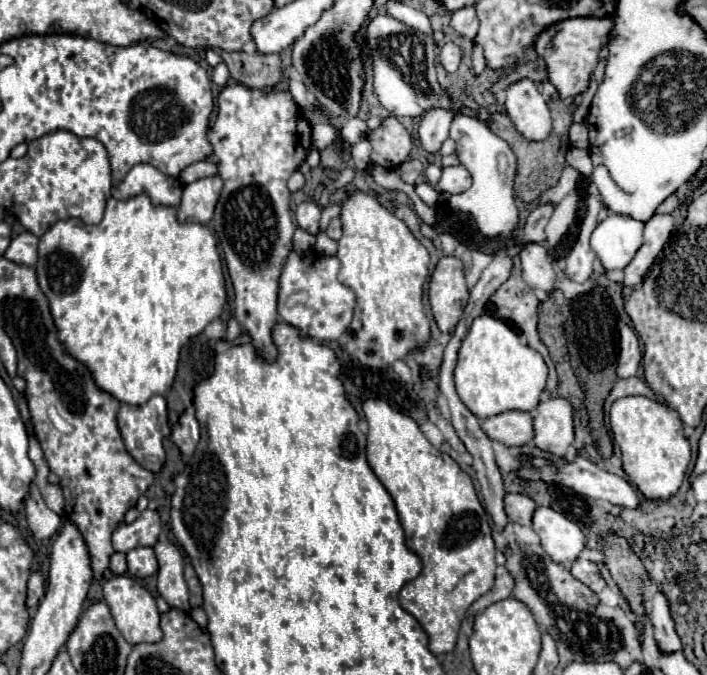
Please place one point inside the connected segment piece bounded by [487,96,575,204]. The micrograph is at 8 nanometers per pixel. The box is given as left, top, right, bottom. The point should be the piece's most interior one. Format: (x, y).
(539, 164)

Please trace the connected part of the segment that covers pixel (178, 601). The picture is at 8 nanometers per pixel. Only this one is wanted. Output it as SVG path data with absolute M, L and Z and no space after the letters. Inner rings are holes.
M163 540L155 544L155 554L159 560L159 578L157 578L157 588L159 594L167 600L171 608L177 608L185 614L189 614L189 590L183 580L183 558L179 550Z

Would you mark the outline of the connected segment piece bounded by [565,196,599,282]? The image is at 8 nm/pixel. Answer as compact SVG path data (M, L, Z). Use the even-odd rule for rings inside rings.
M589 196L589 202L587 204L589 204L589 216L585 218L585 222L581 226L581 232L579 232L579 238L577 238L575 246L567 254L565 274L571 280L575 280L575 282L589 280L589 276L593 272L593 262L595 262L595 252L589 246L589 236L591 236L591 232L595 228L595 214L599 210L599 202Z

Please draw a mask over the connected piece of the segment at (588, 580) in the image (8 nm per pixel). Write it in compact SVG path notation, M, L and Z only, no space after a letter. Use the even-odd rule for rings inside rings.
M583 558L575 560L571 564L571 574L577 580L581 580L585 586L589 586L593 592L601 592L607 586L603 576L599 574L599 568L593 562L589 562L589 560L583 560Z

